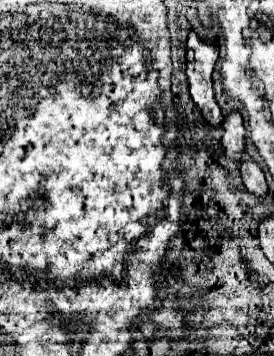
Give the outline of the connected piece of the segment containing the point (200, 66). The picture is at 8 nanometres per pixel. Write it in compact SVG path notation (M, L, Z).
M190 32L188 56L194 58L192 62L188 62L188 68L186 68L190 96L196 102L196 106L200 108L204 120L210 126L218 128L224 122L224 116L222 116L220 106L216 104L214 92L212 92L212 72L214 72L214 64L218 60L218 46L202 42L196 36L196 32Z

